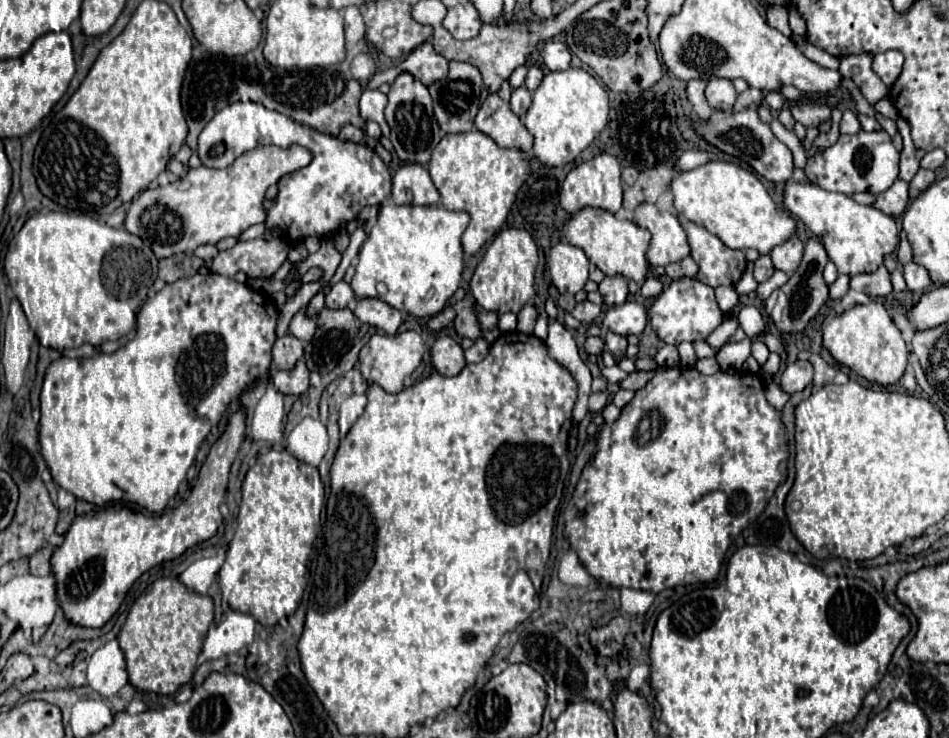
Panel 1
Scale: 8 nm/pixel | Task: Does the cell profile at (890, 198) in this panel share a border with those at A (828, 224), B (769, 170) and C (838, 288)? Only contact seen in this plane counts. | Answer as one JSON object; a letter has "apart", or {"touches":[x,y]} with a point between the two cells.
{"A":{"touches":[882,211]},"B":"apart","C":"apart"}

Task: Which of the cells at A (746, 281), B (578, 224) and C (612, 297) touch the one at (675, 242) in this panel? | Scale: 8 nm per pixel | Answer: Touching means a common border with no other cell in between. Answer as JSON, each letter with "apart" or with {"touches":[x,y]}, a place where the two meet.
{"A":"apart","B":{"touches":[648,243]},"C":"apart"}

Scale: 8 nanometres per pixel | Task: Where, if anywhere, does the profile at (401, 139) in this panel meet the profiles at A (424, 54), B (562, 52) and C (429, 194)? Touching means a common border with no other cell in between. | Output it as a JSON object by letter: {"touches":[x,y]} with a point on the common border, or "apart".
{"A":{"touches":[416,78]},"B":"apart","C":{"touches":[414,162]}}

